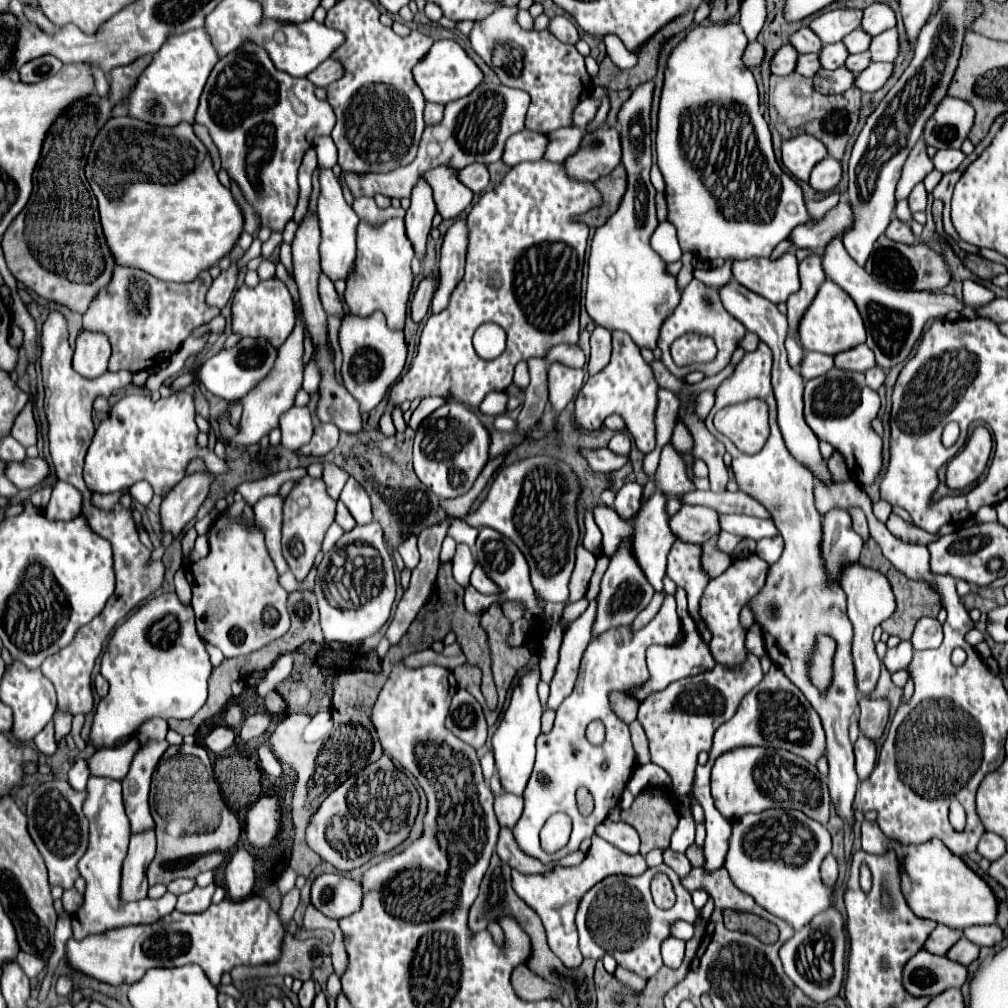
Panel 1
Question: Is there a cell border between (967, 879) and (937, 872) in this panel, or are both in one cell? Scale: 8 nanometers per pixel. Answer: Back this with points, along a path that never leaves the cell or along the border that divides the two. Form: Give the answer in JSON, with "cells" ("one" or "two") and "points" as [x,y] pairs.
{"cells":"one","points":[[951,882]]}

